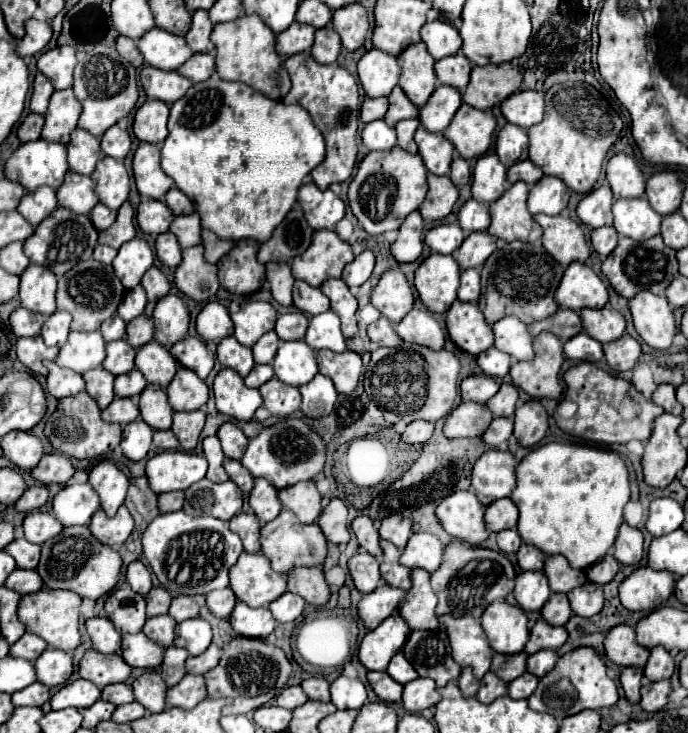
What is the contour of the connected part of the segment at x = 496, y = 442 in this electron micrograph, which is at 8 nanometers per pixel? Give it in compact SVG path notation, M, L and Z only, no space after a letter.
M495 418L487 428L487 432L483 434L483 440L491 448L501 448L505 446L511 434L513 434L513 418Z

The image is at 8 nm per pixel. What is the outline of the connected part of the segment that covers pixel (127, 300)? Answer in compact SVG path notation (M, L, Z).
M137 286L137 288L133 288L133 290L127 290L127 292L125 292L125 298L123 298L123 302L119 304L117 314L119 314L125 322L129 322L129 320L133 320L135 316L143 314L145 304L147 304L145 290L143 290L141 286Z

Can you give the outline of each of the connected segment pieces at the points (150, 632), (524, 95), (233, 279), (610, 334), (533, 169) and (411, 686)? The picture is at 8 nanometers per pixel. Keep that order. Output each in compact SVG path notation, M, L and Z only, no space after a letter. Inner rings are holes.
M163 614L163 616L153 616L147 620L147 624L143 626L143 632L155 640L157 644L163 644L165 648L173 644L173 636L175 636L175 626L177 622L169 616L169 614Z
M535 90L515 92L507 100L503 100L501 112L507 118L507 122L513 122L521 128L531 128L533 124L539 124L543 120L545 112L543 94Z
M239 240L235 248L217 262L219 282L231 294L255 294L265 282L265 266L257 260L257 250L257 242Z
M605 306L601 310L585 308L581 310L581 320L583 320L585 332L595 340L599 340L601 344L621 338L627 326L625 316L611 306Z
M531 160L517 162L517 164L513 164L513 166L507 170L507 180L509 180L511 184L523 180L523 182L527 182L529 186L533 186L537 180L541 180L541 176L543 176L541 168L537 168Z
M415 678L403 688L403 706L407 712L421 712L439 702L435 682L429 678Z

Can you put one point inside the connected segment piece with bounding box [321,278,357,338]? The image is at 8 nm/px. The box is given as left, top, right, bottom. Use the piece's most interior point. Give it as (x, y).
(343, 304)

